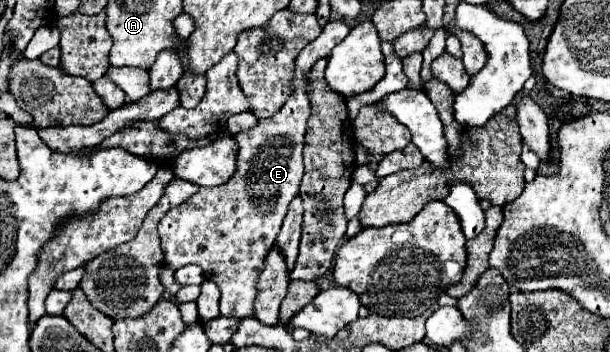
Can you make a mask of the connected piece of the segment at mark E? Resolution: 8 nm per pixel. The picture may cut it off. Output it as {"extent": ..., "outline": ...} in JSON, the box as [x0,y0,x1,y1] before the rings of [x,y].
{"extent":[158,19,350,317],"outline":[[[336,19],[326,23],[322,33],[310,41],[296,57],[296,71],[292,79],[292,95],[282,105],[282,109],[270,117],[270,119],[258,119],[254,127],[248,131],[242,131],[234,135],[234,141],[238,145],[236,151],[236,171],[234,175],[216,187],[200,187],[186,203],[170,209],[162,221],[158,223],[158,233],[162,239],[162,251],[164,251],[164,265],[170,269],[196,263],[202,267],[204,277],[214,281],[220,287],[220,311],[224,317],[252,317],[254,315],[254,303],[258,295],[258,277],[264,269],[266,255],[274,247],[274,239],[278,237],[278,231],[282,227],[284,215],[288,211],[290,201],[298,195],[300,179],[304,173],[302,167],[302,145],[304,145],[304,133],[306,133],[306,121],[310,117],[310,99],[308,99],[308,73],[312,71],[316,59],[328,57],[332,47],[338,45],[346,35],[350,33],[350,27]]]}

